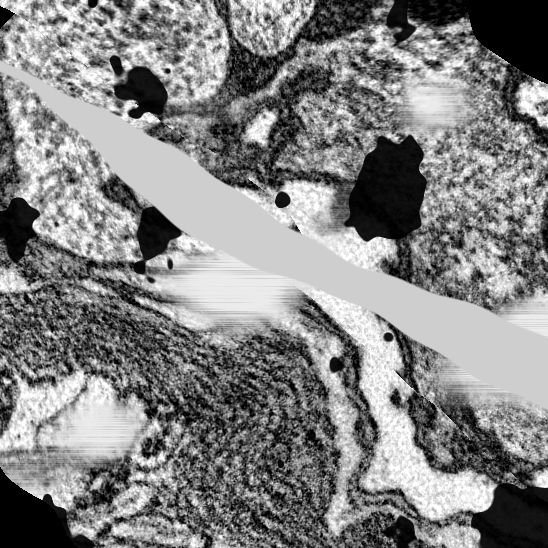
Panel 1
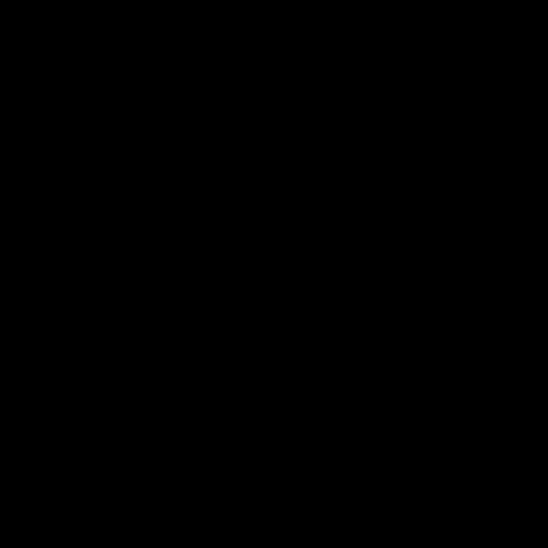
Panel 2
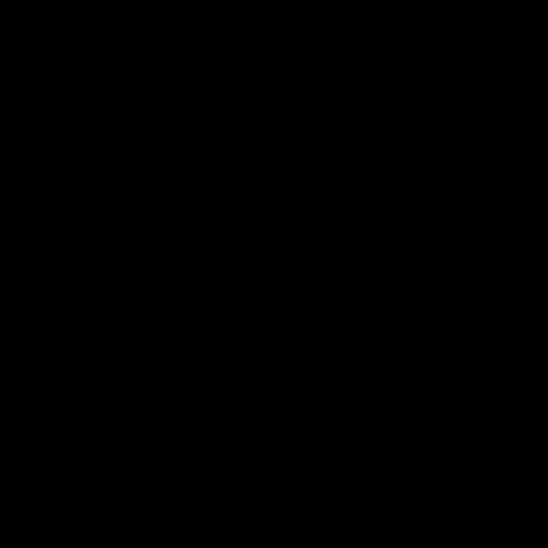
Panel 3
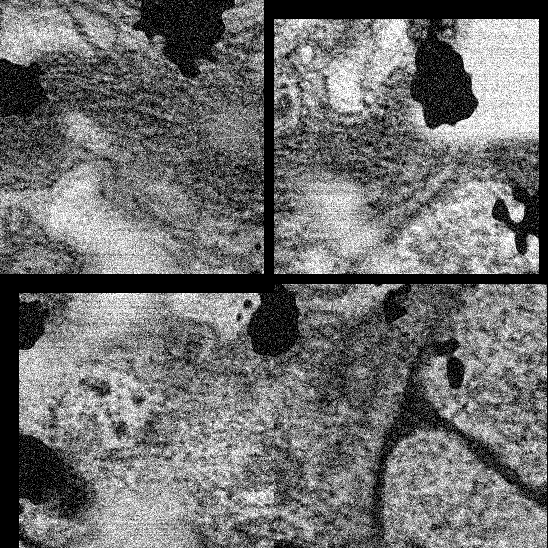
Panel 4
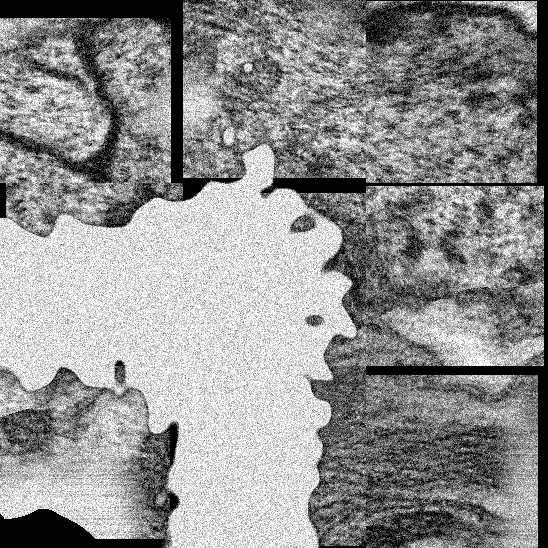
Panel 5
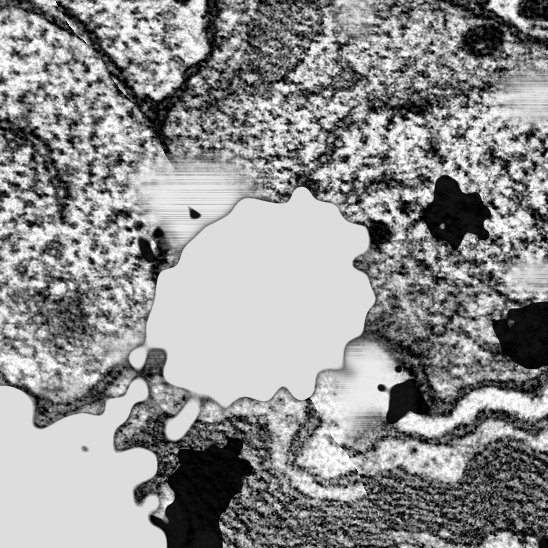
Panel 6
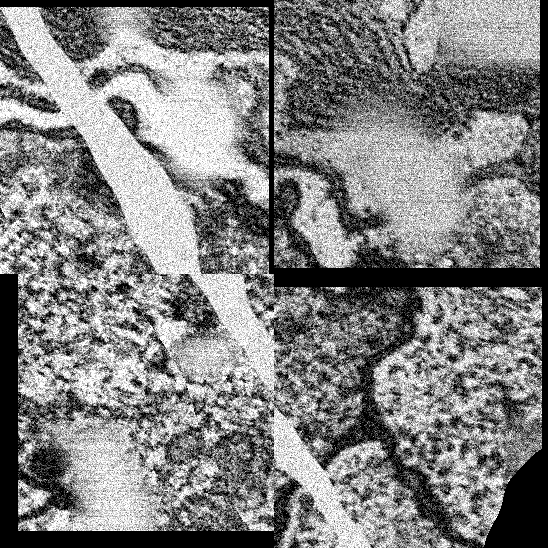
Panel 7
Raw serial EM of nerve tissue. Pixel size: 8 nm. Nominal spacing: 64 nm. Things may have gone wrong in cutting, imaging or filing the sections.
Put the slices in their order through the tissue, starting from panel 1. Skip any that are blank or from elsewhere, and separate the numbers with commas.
1, 4, 5, 7, 6

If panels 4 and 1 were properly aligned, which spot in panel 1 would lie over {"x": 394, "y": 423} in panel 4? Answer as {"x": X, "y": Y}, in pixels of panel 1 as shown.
{"x": 262, "y": 75}

